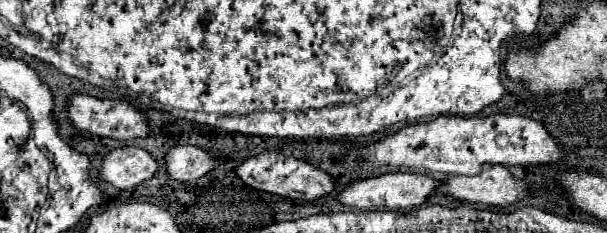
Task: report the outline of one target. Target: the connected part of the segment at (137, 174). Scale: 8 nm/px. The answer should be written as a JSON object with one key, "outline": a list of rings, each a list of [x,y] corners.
{"outline":[[[119,147],[105,155],[99,177],[117,189],[129,189],[151,179],[157,169],[155,157],[147,151],[139,147]]]}

